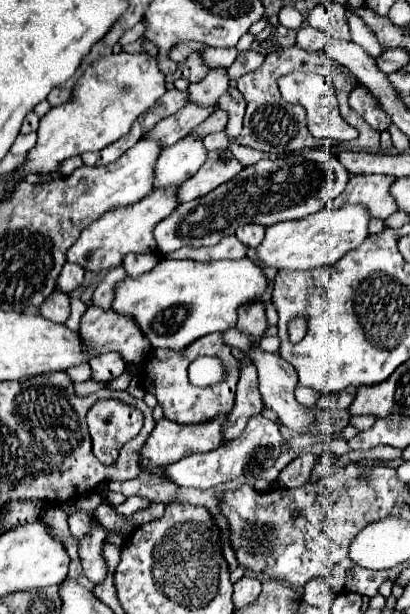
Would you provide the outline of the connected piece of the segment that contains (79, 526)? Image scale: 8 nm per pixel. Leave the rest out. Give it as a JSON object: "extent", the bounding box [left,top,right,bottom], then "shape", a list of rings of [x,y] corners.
{"extent":[68,513,92,539],"shape":[[[72,513],[68,517],[68,525],[70,525],[70,531],[72,531],[72,535],[76,539],[80,539],[82,535],[86,535],[90,531],[90,527],[92,527],[86,513]]]}

